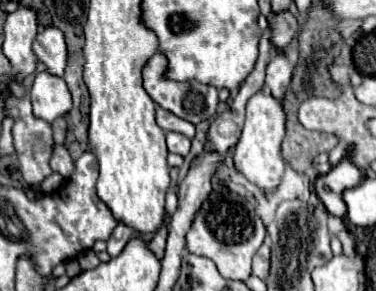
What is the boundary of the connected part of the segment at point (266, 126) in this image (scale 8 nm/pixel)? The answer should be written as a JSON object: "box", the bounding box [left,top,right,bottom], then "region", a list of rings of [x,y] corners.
{"box":[234,89,286,199],"region":[[[266,89],[250,97],[246,105],[246,123],[242,129],[242,137],[234,147],[234,165],[238,173],[242,173],[250,183],[254,183],[264,193],[266,199],[272,199],[286,169],[286,161],[282,159],[280,153],[280,143],[284,139],[284,133],[286,133],[286,115],[280,101],[276,101]]]}

